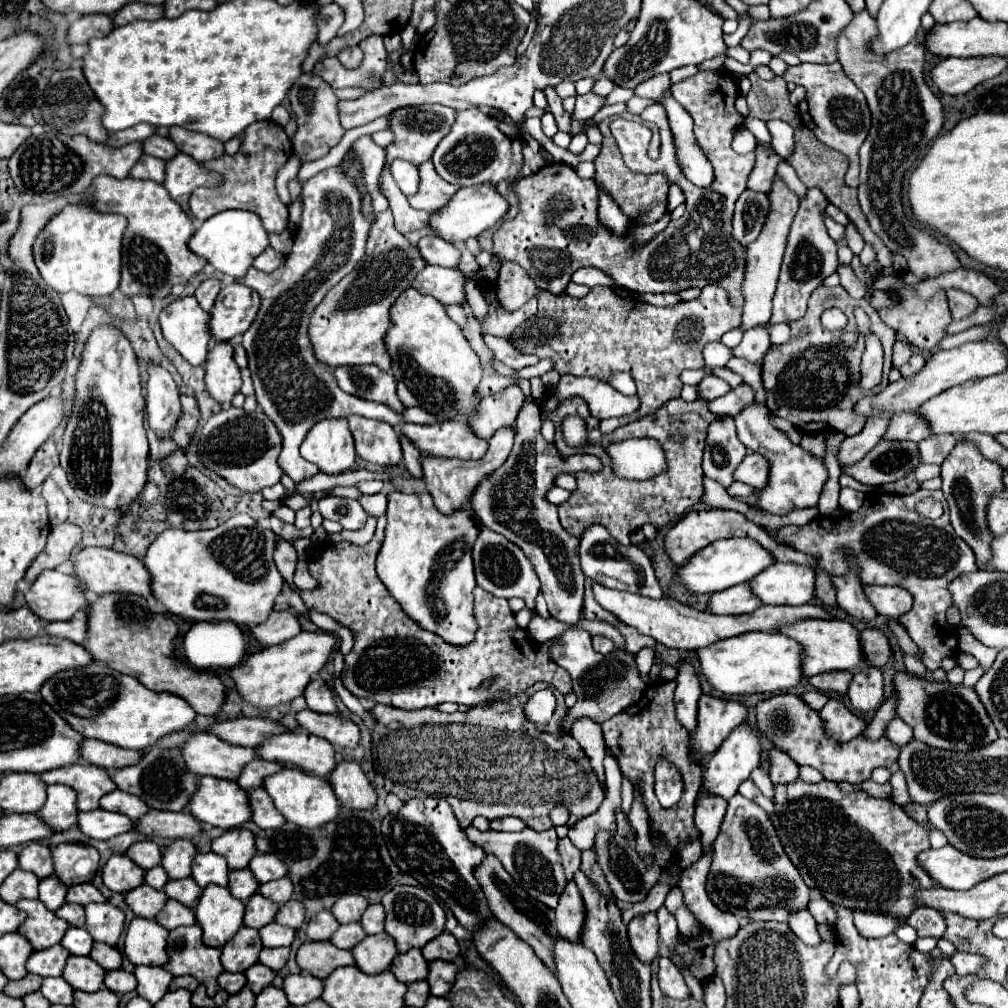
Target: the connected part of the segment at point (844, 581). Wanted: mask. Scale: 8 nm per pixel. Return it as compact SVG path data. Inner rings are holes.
M850 571L846 577L834 577L834 585L838 589L838 605L842 611L862 623L870 623L876 617L876 611L868 603L860 579L854 571Z

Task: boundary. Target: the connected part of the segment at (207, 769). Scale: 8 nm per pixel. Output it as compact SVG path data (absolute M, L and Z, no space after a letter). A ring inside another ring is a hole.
M194 733L182 743L182 759L196 777L210 775L236 781L242 767L252 761L254 749L236 747L220 741L210 733Z

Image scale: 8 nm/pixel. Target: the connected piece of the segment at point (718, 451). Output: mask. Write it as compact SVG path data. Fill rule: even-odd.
M730 415L722 419L722 423L712 423L704 449L704 475L728 487L734 481L734 469L742 463L746 453L747 449L736 437L734 419Z

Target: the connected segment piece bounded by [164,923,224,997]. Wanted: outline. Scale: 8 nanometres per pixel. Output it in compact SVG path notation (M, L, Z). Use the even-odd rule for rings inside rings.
M200 925L178 927L168 937L170 961L164 965L174 975L192 975L214 997L218 991L218 975L224 971L220 963L220 949L202 943Z

